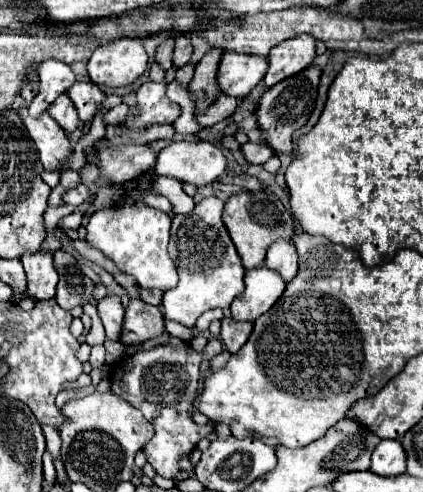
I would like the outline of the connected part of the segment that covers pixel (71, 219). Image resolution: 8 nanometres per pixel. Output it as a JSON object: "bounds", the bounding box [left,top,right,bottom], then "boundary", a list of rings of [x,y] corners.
{"bounds":[59,206,83,230],"boundary":[[[79,206],[79,208],[75,208],[73,214],[69,214],[69,216],[59,220],[59,228],[61,230],[77,230],[81,222],[83,222],[83,208]]]}

